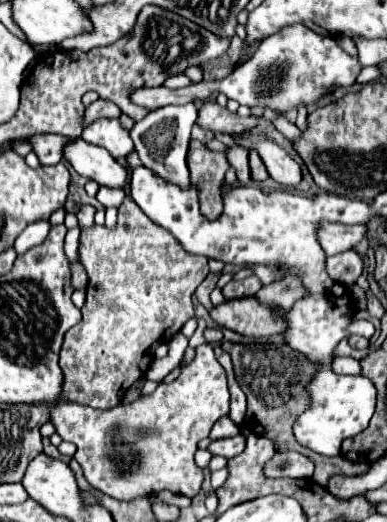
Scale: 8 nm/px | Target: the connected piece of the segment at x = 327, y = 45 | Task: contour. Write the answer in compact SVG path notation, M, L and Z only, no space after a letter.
M292 24L284 30L272 34L266 38L258 52L244 62L242 66L234 68L234 72L224 80L214 80L210 84L190 84L186 88L170 90L166 86L158 88L140 88L132 92L132 102L150 110L158 110L170 104L184 104L184 102L206 102L214 92L224 94L230 100L236 100L238 104L244 104L248 108L260 106L270 108L278 114L288 112L290 108L296 108L298 104L314 104L318 98L324 96L324 90L328 86L338 84L340 88L350 88L356 82L356 76L360 74L358 58L348 56L334 38L324 38L304 24Z

